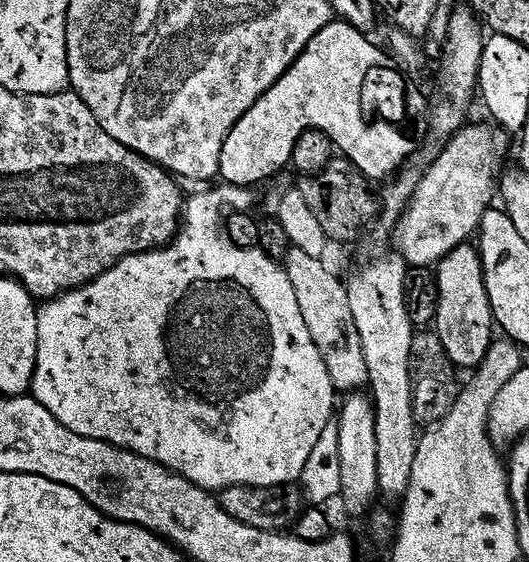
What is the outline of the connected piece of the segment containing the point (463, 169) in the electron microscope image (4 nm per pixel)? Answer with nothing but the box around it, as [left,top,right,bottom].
[392,125,498,267]

